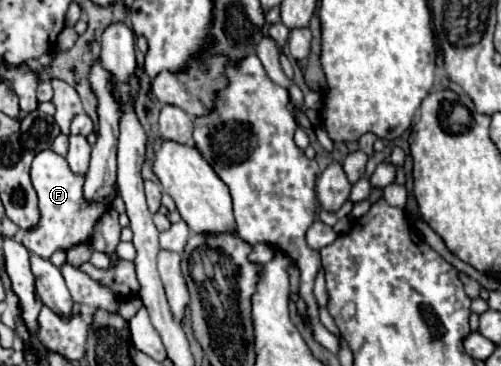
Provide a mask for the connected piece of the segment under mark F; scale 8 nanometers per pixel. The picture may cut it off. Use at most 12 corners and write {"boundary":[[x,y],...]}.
{"boundary":[[52,149],[32,161],[40,221],[24,247],[42,259],[90,243],[118,191],[86,201],[84,175]]}

